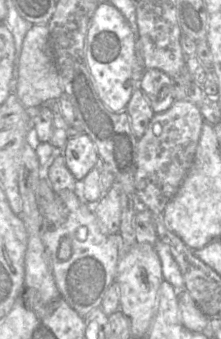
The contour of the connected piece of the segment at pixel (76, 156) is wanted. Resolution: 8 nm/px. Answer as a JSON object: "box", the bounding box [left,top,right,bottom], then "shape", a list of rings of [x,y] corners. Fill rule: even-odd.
{"box":[63,134,98,181],"shape":[[[87,134],[68,138],[63,148],[66,166],[77,181],[82,181],[95,167],[98,152],[95,144]]]}

